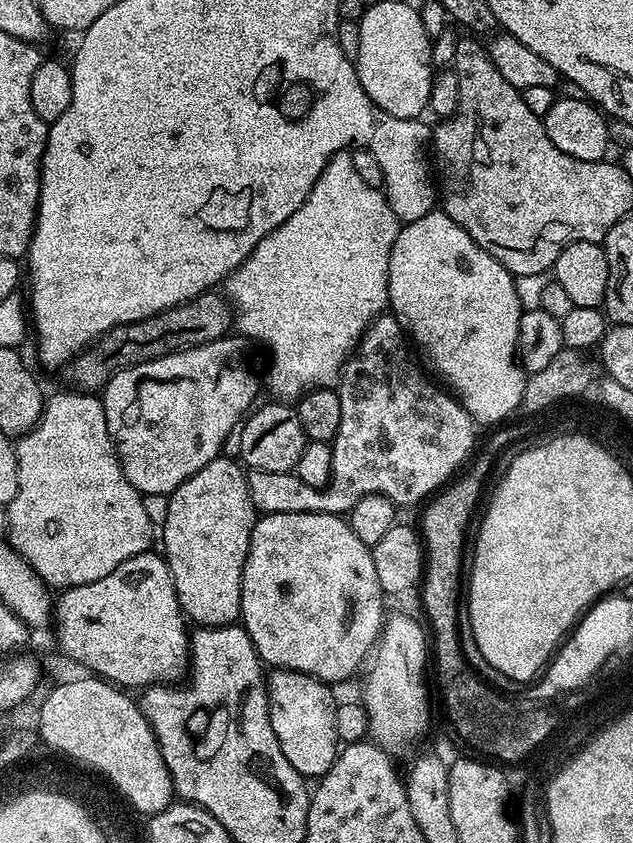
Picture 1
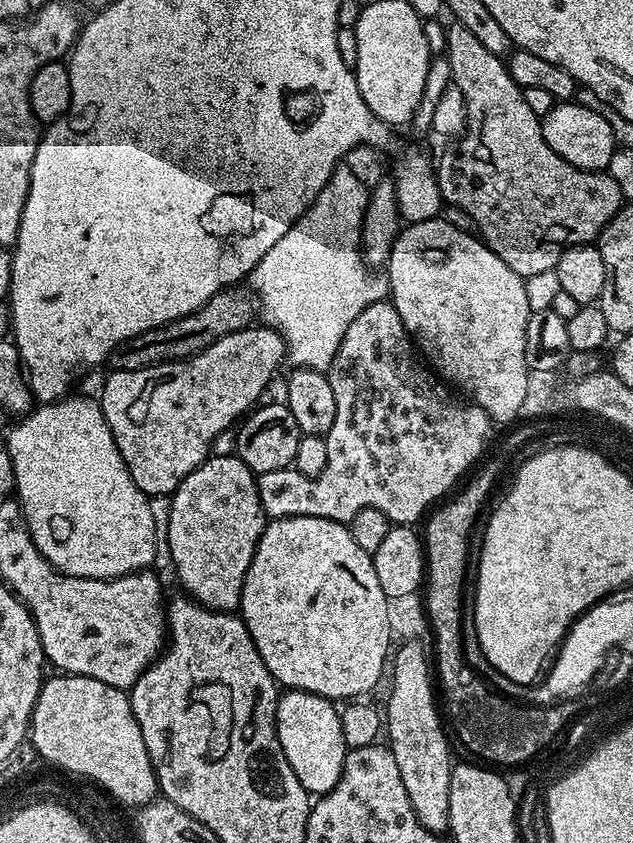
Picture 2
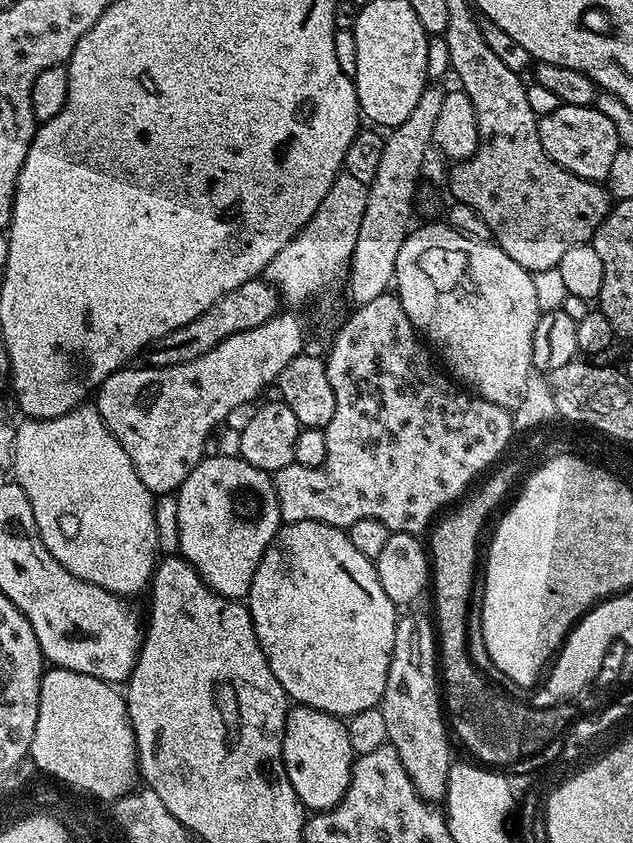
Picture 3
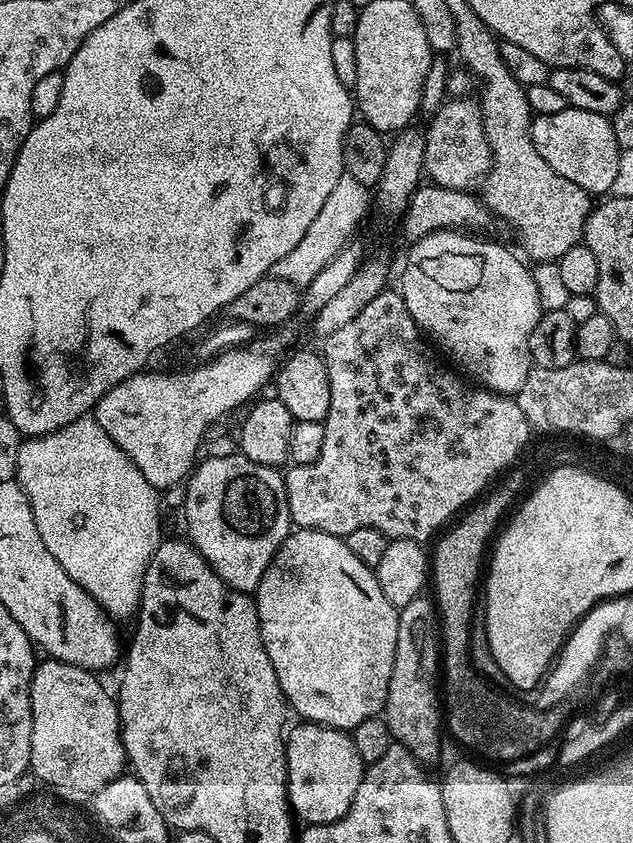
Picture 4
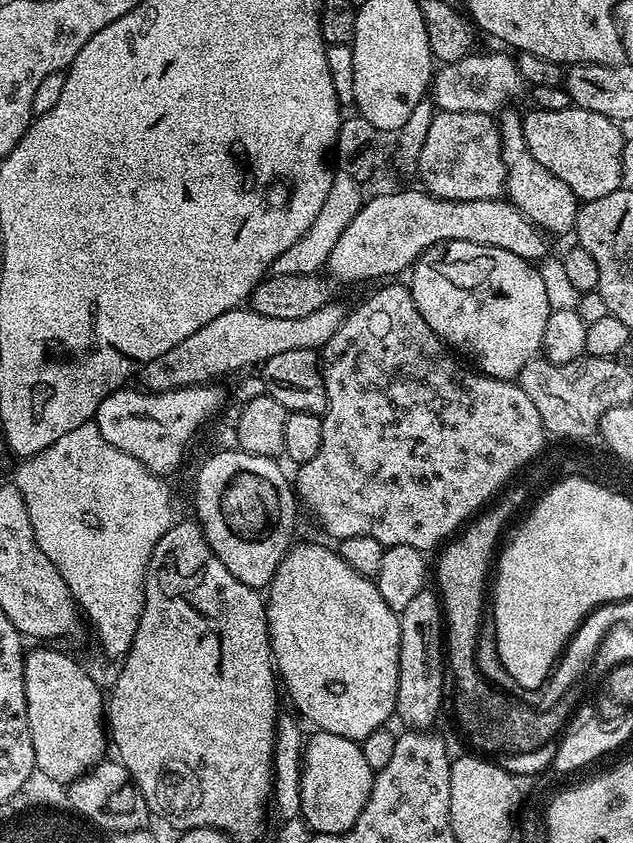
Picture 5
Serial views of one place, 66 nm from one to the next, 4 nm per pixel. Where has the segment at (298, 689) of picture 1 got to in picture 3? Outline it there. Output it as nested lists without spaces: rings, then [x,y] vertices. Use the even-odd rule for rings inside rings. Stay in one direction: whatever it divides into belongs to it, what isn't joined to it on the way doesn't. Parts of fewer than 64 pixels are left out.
[[[293,707],[284,723],[282,754],[290,786],[294,786],[294,794],[309,813],[333,808],[346,794],[354,763],[347,723],[313,708]]]

